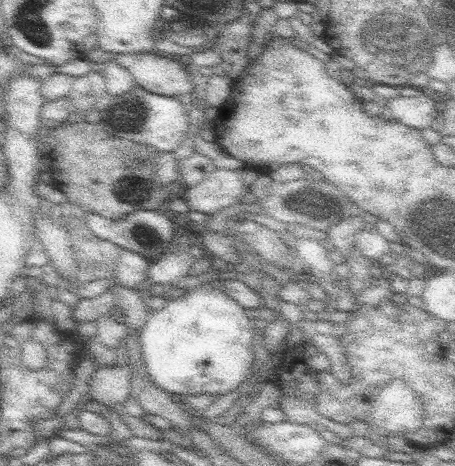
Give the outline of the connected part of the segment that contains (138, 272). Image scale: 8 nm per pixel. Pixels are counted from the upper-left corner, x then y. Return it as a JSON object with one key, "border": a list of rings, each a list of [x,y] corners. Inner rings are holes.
{"border":[[[122,249],[120,260],[117,262],[115,277],[116,283],[136,289],[144,279],[148,279],[152,261],[140,253],[133,253]]]}

